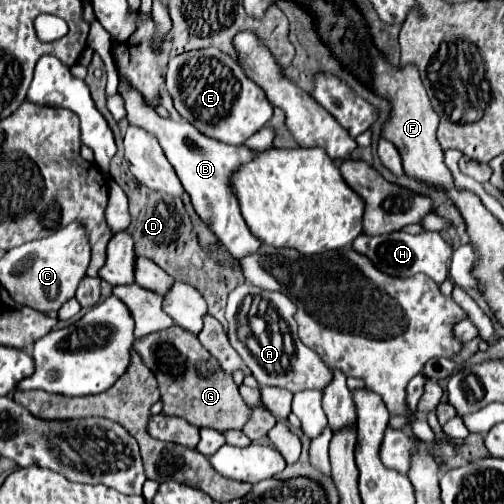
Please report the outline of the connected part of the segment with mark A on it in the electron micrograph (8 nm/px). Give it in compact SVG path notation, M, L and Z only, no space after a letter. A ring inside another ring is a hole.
M242 284L236 286L230 296L228 296L228 306L226 306L226 320L228 320L228 340L232 344L232 348L240 354L242 362L252 370L252 376L260 382L260 386L278 386L278 388L286 388L292 394L302 392L302 390L320 390L324 392L324 388L332 382L332 372L328 370L328 366L324 366L324 362L320 362L320 356L316 352L312 352L308 346L304 346L298 338L296 332L296 306L290 302L288 296L280 294L280 292L270 292L270 290L262 290L256 288L252 284ZM252 320L258 320L258 332L252 330Z

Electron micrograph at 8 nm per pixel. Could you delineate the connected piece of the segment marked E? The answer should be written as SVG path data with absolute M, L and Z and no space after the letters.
M216 48L192 50L170 58L166 88L182 118L196 126L204 136L224 144L242 144L272 118L272 104L266 98L266 92L252 82L228 54Z

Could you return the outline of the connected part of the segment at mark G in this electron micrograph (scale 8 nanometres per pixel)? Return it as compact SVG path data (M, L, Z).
M174 324L168 330L138 338L134 342L134 350L158 380L160 400L164 404L162 412L166 416L186 418L186 422L196 428L212 428L218 432L242 428L244 420L248 420L248 406L240 398L238 386L230 374L220 370L220 364L216 364L216 358L212 358L208 350L204 376L204 346L200 346L196 334Z

